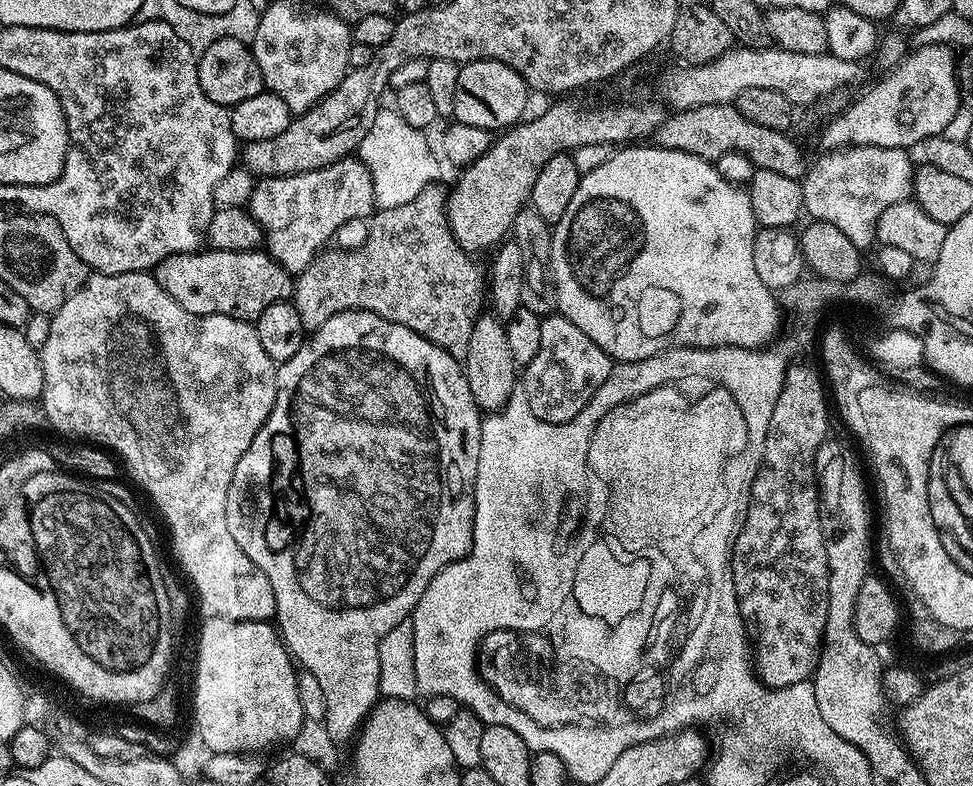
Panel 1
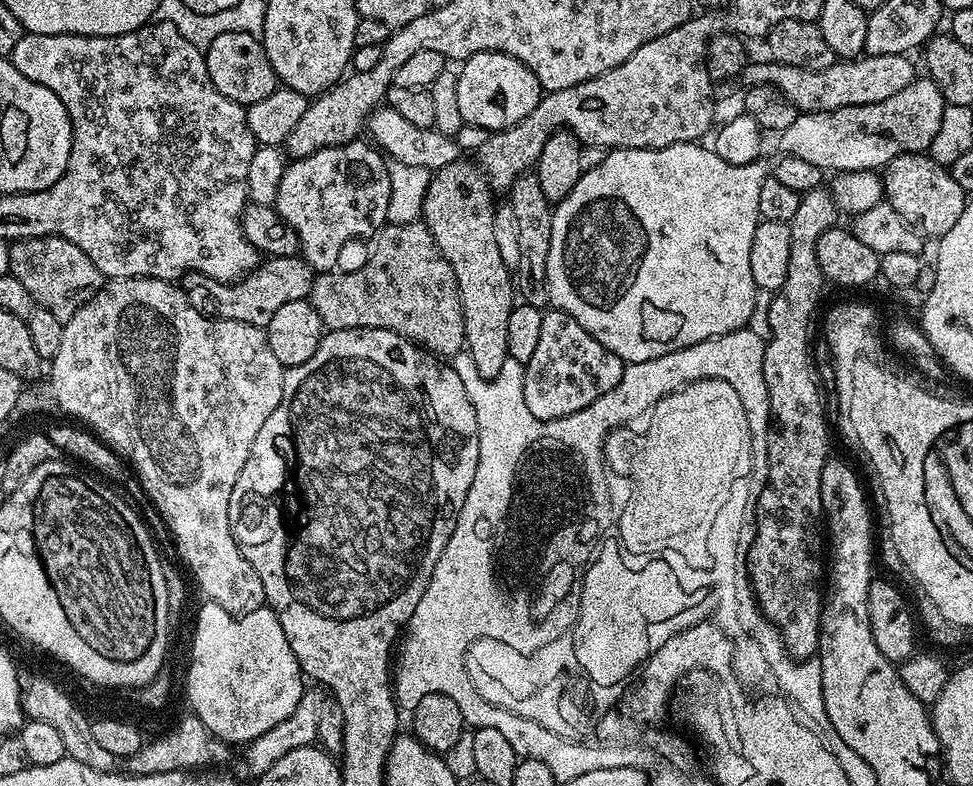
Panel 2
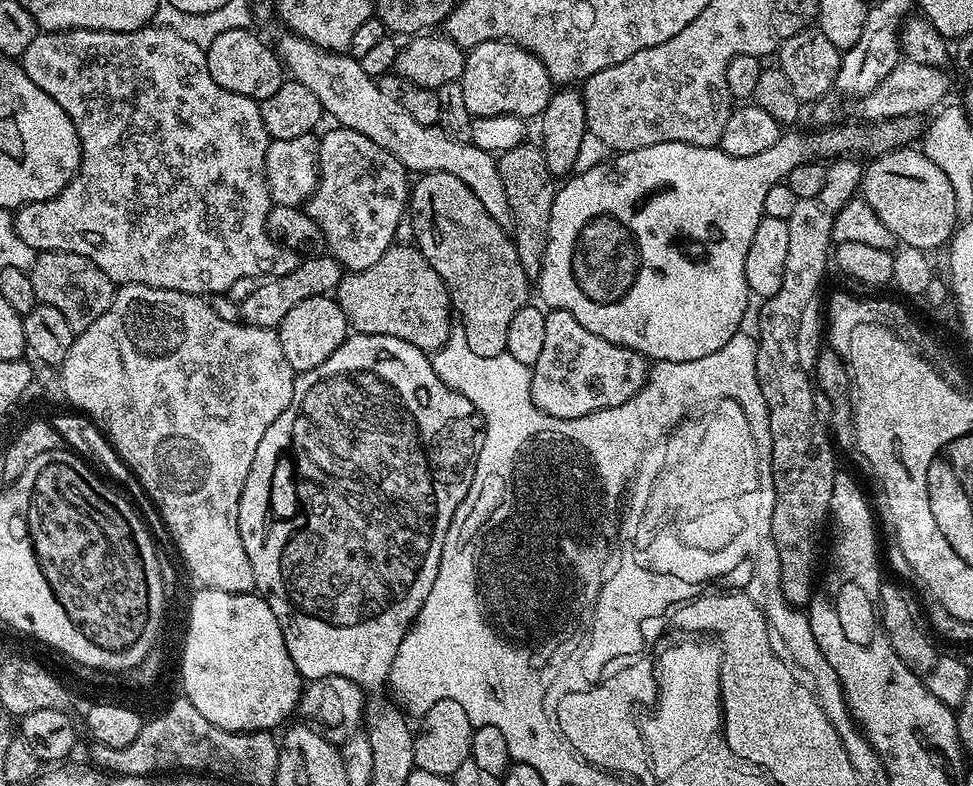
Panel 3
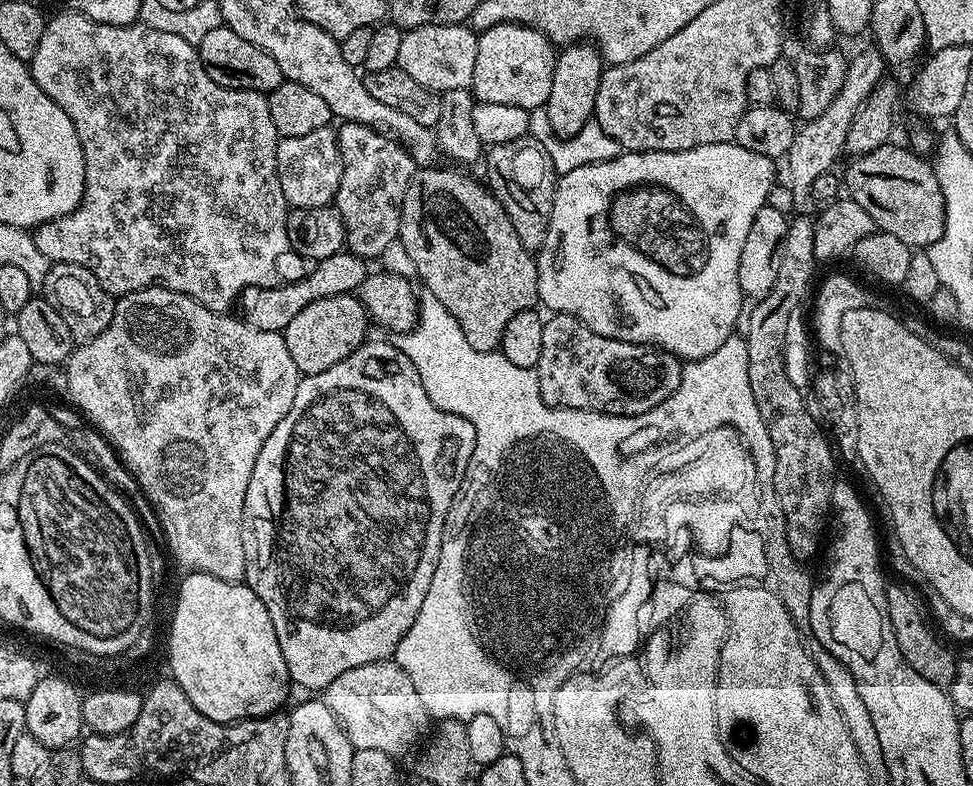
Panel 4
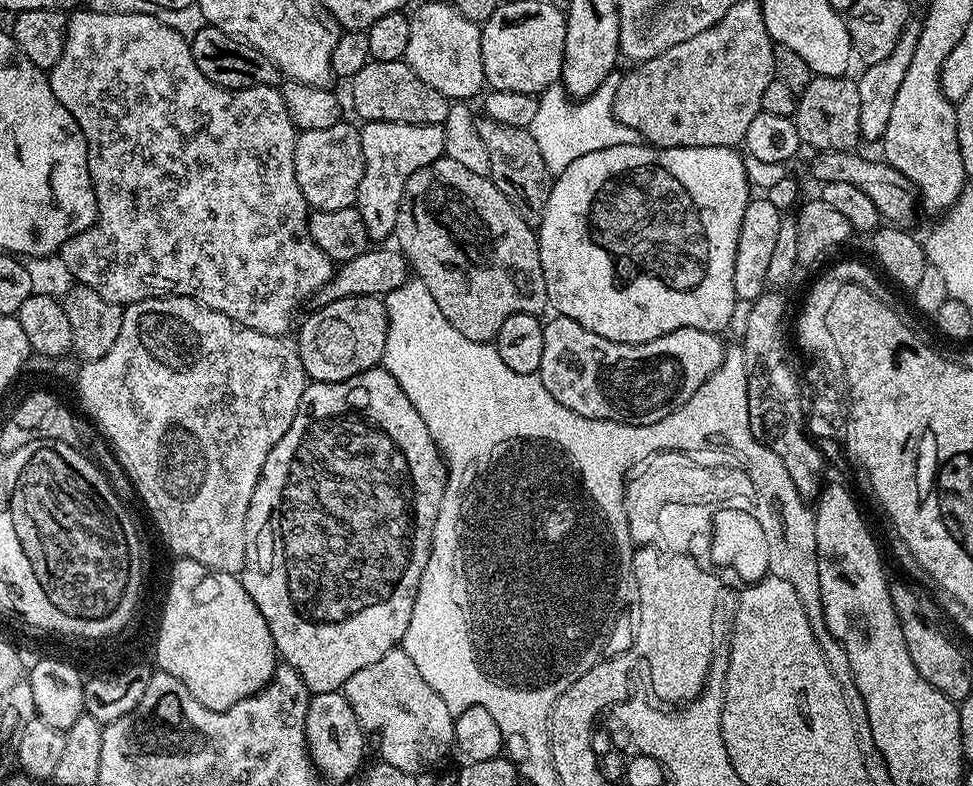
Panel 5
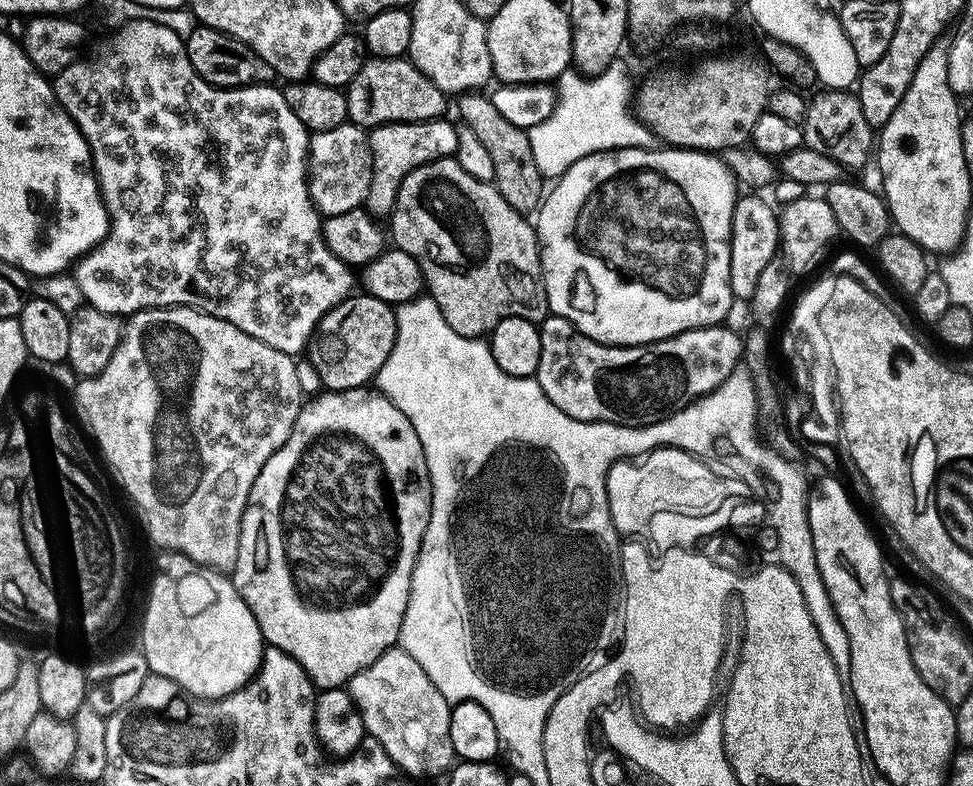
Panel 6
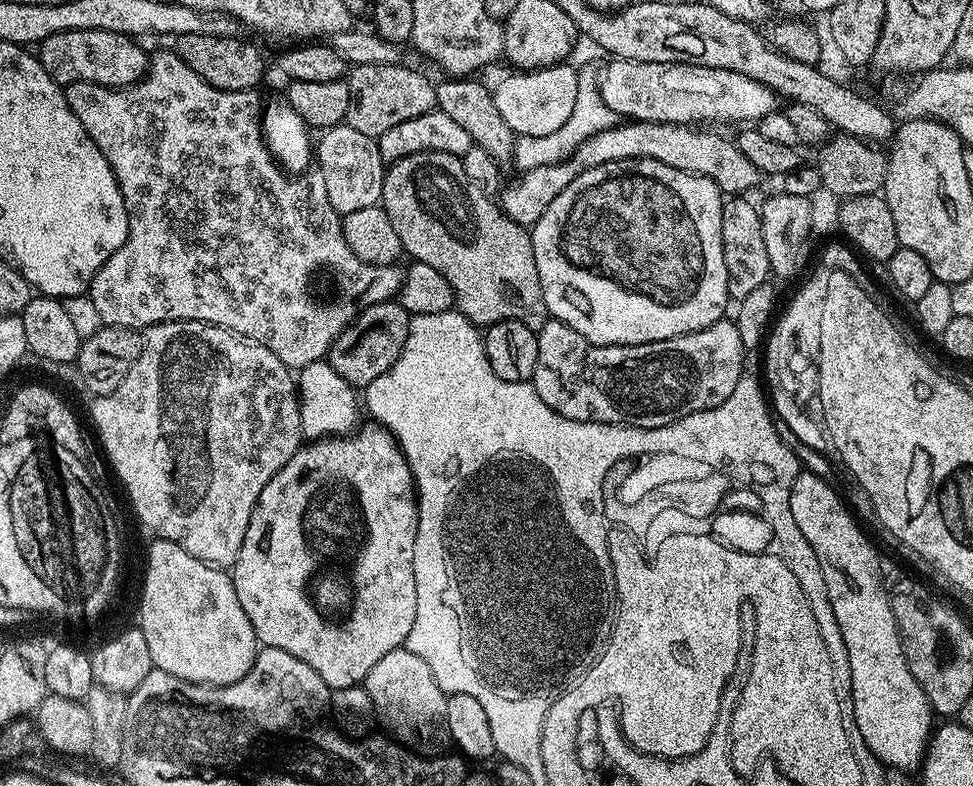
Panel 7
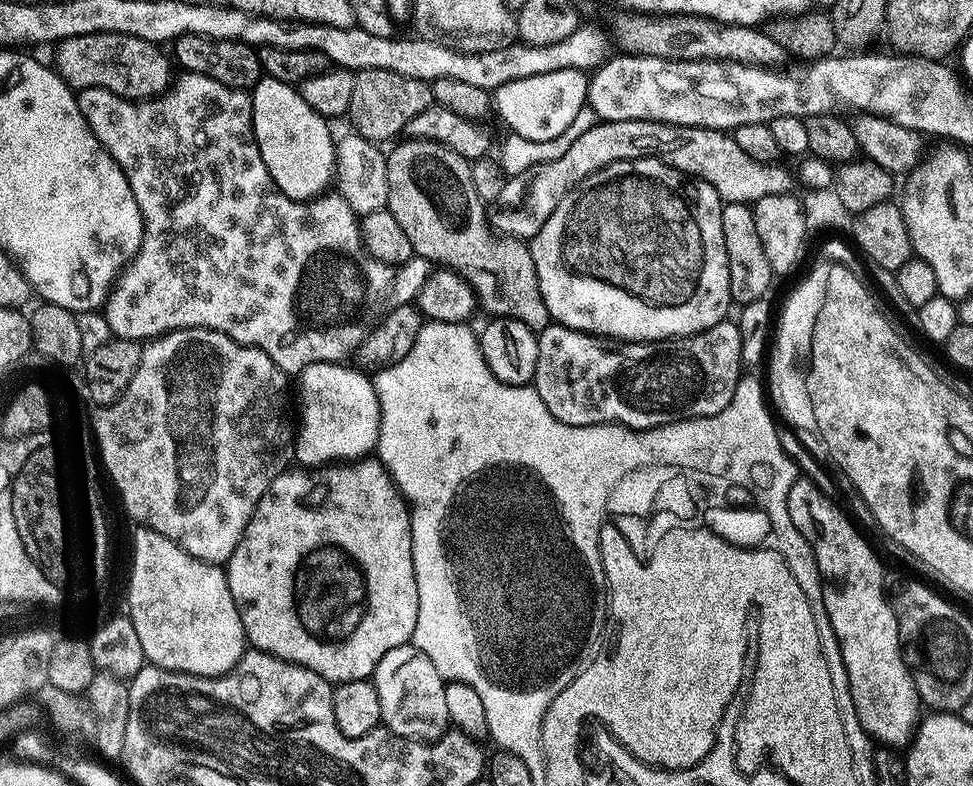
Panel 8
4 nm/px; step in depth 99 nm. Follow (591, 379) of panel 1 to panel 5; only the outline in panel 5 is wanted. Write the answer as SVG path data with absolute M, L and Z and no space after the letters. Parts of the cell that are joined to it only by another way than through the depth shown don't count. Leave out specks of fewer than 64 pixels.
M559 314L553 317L544 324L540 381L566 410L591 420L658 422L683 406L724 357L725 341L720 341L715 332L679 328L645 344L619 344L586 330L574 318Z

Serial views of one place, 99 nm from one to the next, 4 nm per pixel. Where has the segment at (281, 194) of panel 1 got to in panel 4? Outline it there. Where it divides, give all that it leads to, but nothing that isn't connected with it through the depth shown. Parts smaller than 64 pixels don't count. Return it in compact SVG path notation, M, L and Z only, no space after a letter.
M341 123L336 136L343 172L334 207L345 224L347 251L372 262L375 256L382 255L391 244L397 243L406 186L410 186L410 178L418 171L418 165L399 140L365 124Z

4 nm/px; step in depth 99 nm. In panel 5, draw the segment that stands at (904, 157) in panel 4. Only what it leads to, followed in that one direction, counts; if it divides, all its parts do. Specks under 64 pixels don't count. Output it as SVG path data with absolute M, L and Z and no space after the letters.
M859 151L851 152L816 152L812 160L812 176L816 182L825 184L826 182L850 182L850 186L856 186L878 206L881 217L892 226L908 226L908 223L918 212L918 193L916 185L911 184L907 178L898 170L894 170L888 164L867 160L864 156L859 156Z

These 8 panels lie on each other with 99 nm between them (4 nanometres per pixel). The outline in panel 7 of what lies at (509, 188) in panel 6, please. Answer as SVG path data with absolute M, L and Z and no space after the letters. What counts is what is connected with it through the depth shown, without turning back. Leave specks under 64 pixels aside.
M444 78L444 81L439 81L436 84L436 108L450 114L450 118L454 118L458 126L463 126L466 134L470 134L473 145L486 150L486 154L490 154L490 158L498 162L501 172L511 173L510 170L513 171L514 168L517 135L510 130L510 126L506 126L506 121L492 97L492 88L476 79L480 78Z

